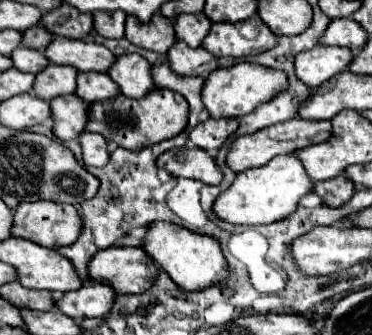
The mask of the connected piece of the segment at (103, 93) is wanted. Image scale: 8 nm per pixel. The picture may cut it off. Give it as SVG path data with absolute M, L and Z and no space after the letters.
M82 72L78 76L78 90L76 94L84 98L88 104L98 100L108 100L120 96L120 86L110 80L110 76L102 72Z

